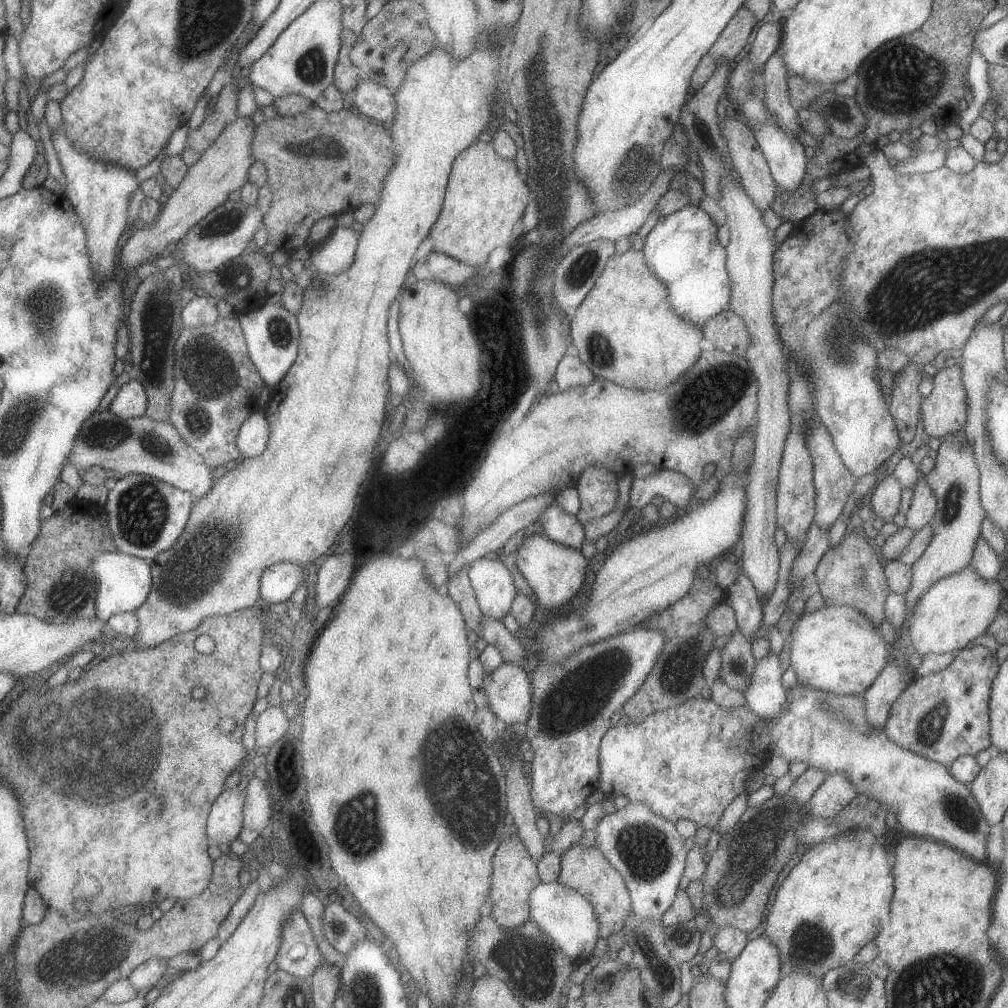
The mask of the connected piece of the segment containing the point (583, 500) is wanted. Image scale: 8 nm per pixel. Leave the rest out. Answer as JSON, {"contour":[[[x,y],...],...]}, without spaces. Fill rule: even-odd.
{"contour":[[[598,464],[586,466],[575,488],[580,498],[580,512],[576,518],[584,526],[586,522],[610,514],[618,504],[618,476]]]}

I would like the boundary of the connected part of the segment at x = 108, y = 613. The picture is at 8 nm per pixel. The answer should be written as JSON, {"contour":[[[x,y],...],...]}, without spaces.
{"contour":[[[100,552],[92,558],[92,572],[96,578],[96,616],[105,624],[116,614],[135,612],[148,599],[152,590],[151,562],[117,552]]]}

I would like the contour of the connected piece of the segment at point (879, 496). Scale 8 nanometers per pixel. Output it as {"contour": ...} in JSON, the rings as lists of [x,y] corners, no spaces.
{"contour":[[[893,475],[884,478],[877,485],[870,502],[871,510],[875,513],[875,517],[883,518],[888,522],[898,514],[903,487]]]}

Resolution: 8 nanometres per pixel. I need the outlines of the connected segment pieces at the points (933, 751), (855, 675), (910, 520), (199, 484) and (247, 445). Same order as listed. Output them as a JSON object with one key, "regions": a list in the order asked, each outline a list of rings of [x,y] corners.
{"regions":[[[[970,646],[956,654],[956,658],[940,672],[916,678],[904,690],[890,710],[884,732],[889,740],[918,756],[942,764],[947,769],[962,755],[976,757],[982,750],[992,749],[990,737],[990,700],[993,681],[998,675],[998,658],[984,646]]],[[[850,606],[830,607],[802,614],[792,626],[789,637],[790,667],[796,672],[798,683],[822,692],[838,695],[865,693],[888,661],[888,644],[862,612]]],[[[922,474],[916,488],[914,488],[910,510],[906,512],[906,527],[920,531],[923,527],[929,525],[936,513],[937,504],[936,494],[928,484],[926,474]]],[[[97,411],[84,422],[83,431],[76,438],[68,461],[78,474],[94,466],[126,475],[144,475],[156,478],[174,488],[190,492],[196,500],[204,498],[214,482],[213,469],[204,458],[184,442],[170,421],[154,421],[145,415],[122,419],[111,411]]],[[[264,410],[256,411],[242,424],[236,446],[244,459],[256,458],[266,452],[270,442],[270,424]]]]}

